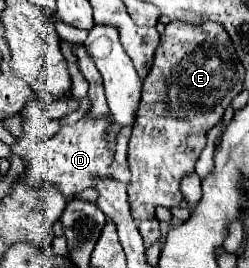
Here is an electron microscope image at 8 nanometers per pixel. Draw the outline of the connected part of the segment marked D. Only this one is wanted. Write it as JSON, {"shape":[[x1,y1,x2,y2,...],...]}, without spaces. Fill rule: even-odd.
{"shape":[[110,117,88,119,74,125,64,125,52,139,40,143,34,155,26,159,26,171,16,179,30,187,42,187,44,183,56,183,58,191,72,201,76,195,88,187,94,187,94,179,108,175,108,167,114,161,114,147,106,141,106,129,112,123]]}

